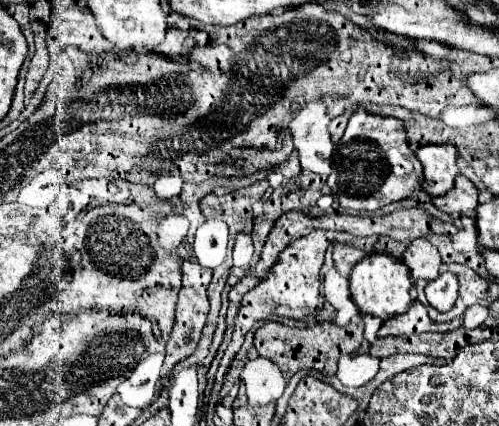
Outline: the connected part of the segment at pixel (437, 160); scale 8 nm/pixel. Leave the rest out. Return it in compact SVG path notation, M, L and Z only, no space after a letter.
M424 145L416 151L418 161L424 167L424 183L422 189L440 197L454 185L454 177L460 173L456 159L458 151L454 145Z

